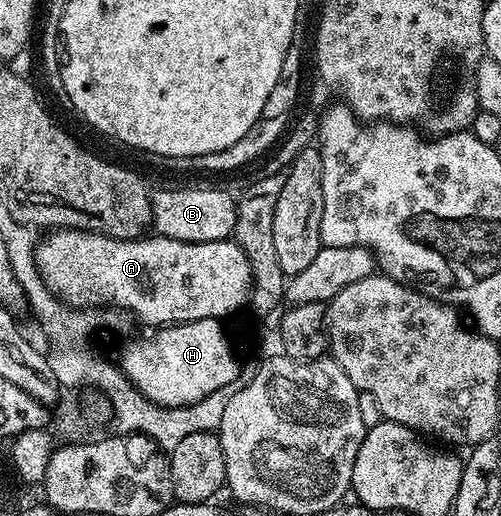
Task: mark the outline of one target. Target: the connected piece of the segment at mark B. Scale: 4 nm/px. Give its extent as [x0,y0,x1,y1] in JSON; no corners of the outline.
[151,189,235,241]

